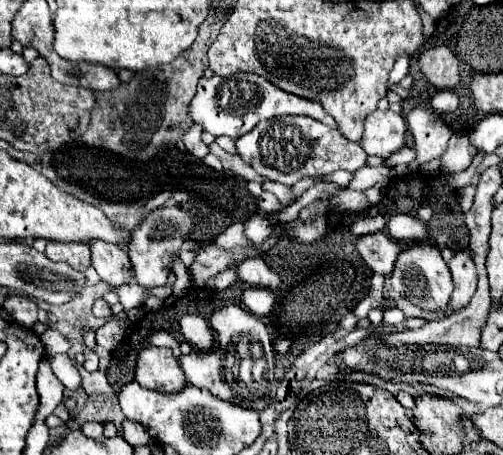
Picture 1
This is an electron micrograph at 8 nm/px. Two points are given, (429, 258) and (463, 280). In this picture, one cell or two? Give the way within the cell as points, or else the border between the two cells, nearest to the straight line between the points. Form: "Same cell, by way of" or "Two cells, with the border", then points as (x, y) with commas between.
Two cells, with the border (447, 262), (454, 282), (454, 292), (452, 293), (452, 298), (450, 304), (448, 305), (448, 309)

